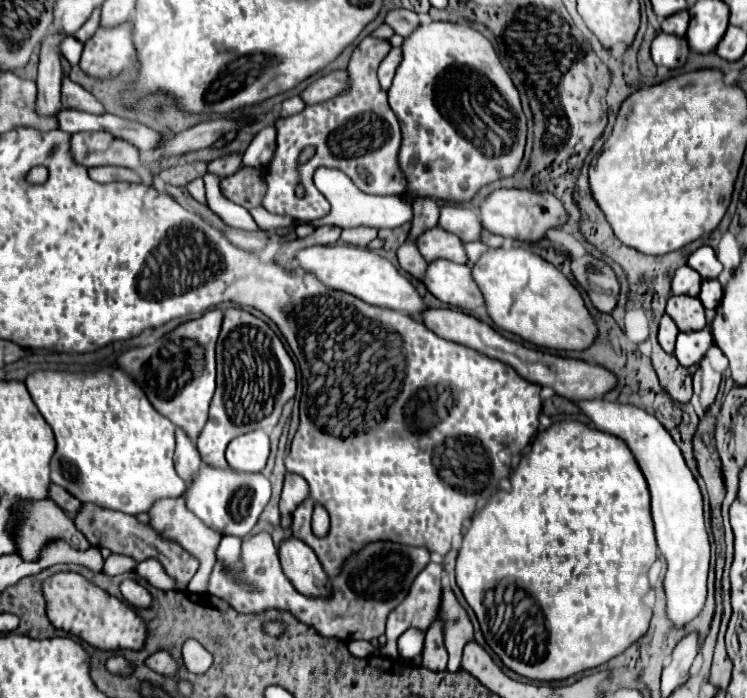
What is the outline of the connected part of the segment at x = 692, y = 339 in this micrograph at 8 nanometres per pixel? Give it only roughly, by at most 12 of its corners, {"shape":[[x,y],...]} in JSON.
{"shape":[[708,330],[680,332],[676,358],[698,364],[712,344]]}

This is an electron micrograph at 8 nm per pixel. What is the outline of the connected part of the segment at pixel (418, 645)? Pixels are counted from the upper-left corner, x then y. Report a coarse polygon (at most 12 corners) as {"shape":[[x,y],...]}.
{"shape":[[406,630],[398,640],[398,652],[408,660],[424,646],[424,632]]}

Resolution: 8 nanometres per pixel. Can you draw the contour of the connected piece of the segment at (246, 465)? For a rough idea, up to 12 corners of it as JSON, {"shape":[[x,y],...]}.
{"shape":[[264,430],[228,444],[226,460],[240,472],[262,472],[270,456]]}

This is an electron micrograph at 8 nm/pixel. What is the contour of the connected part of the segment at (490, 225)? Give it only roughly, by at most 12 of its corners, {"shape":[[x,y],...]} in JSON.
{"shape":[[498,188],[480,204],[486,230],[542,240],[566,220],[548,192]]}

